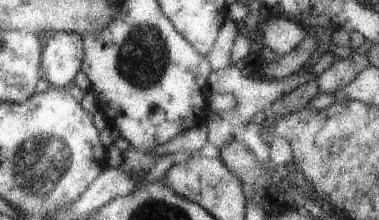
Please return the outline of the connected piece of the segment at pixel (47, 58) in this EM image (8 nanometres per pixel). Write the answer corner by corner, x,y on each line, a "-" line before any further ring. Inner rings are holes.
73,32
55,33
51,39
47,39
45,47
42,47
40,55
40,77
48,81
49,86
56,88
72,85
73,77
79,73
84,45
81,36

